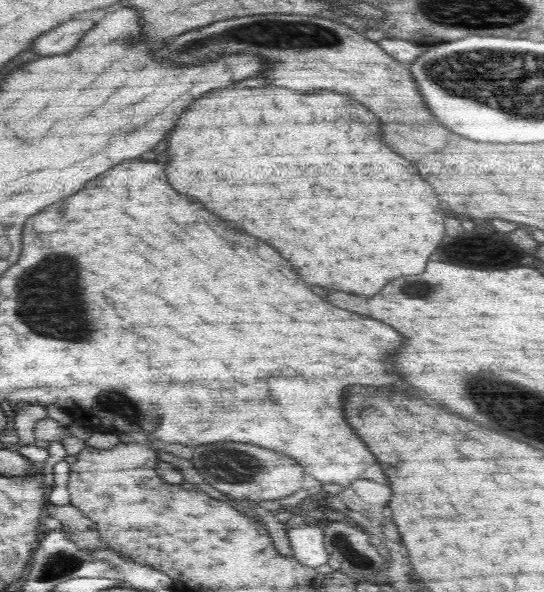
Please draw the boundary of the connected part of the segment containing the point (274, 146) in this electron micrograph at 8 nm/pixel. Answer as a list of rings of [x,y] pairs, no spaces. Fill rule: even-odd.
[[[280,87],[218,89],[202,95],[180,117],[170,139],[166,175],[178,193],[200,201],[216,217],[272,245],[308,285],[372,297],[392,279],[424,273],[430,255],[444,239],[444,213],[434,189],[420,179],[412,163],[376,137],[378,129],[380,123],[368,109],[338,93],[302,95]],[[288,211],[318,211],[316,221],[342,221],[342,229],[328,231],[328,227],[308,223],[312,233],[296,239],[284,231],[294,227]],[[314,245],[322,249],[322,255]]]

